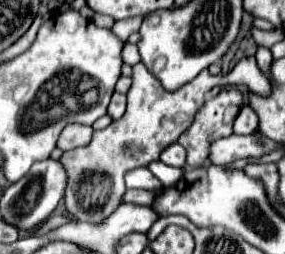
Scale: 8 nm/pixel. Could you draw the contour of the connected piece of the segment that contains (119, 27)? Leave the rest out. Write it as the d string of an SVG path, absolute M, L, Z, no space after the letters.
M137 16L137 18L131 18L131 20L123 20L123 22L115 22L113 28L111 28L111 32L115 36L119 36L121 40L127 40L131 32L137 32L141 20L143 20L143 16Z

